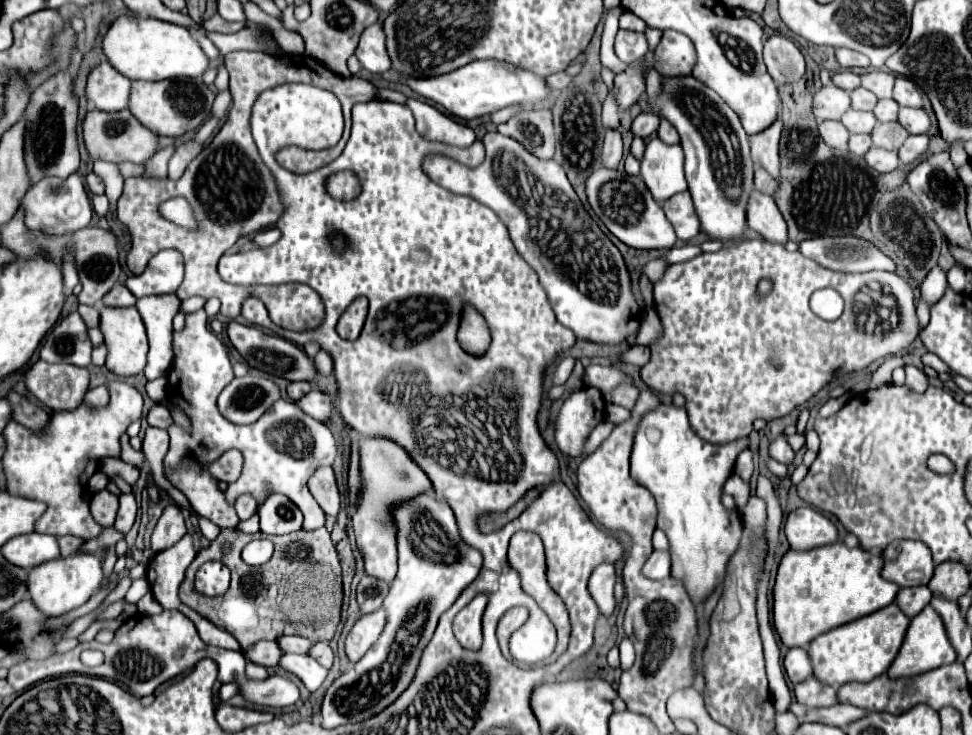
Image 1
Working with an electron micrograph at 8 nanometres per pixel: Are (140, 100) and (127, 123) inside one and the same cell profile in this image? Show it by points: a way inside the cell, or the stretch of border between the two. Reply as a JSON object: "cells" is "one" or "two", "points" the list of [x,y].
{"cells":"two","points":[[128,108],[132,115],[135,115],[136,119],[140,120],[140,123],[143,123],[150,131],[155,131],[163,140]]}

